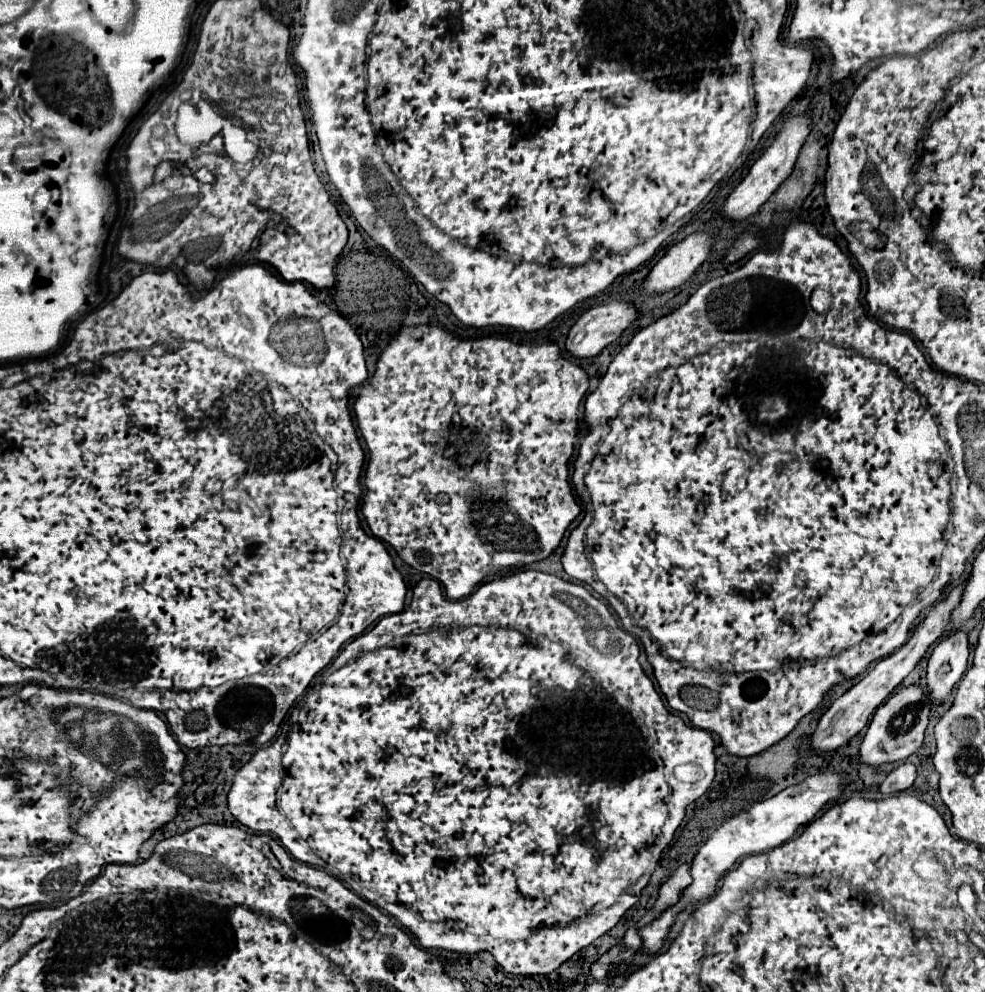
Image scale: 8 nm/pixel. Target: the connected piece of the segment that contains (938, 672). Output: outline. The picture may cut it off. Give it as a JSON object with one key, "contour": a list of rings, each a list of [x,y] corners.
{"contour":[[[955,631],[935,645],[927,663],[927,687],[931,699],[943,701],[951,693],[953,685],[967,669],[967,657],[969,641],[965,631]]]}

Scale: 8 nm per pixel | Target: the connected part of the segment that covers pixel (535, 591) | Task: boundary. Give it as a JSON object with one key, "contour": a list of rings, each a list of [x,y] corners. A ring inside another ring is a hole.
{"contour":[[[523,571],[485,583],[461,601],[451,601],[443,595],[441,585],[435,579],[421,579],[415,585],[413,601],[405,611],[383,617],[373,629],[353,639],[321,673],[319,683],[295,703],[277,733],[277,737],[285,735],[287,751],[285,743],[271,743],[265,749],[259,749],[249,763],[239,767],[227,795],[229,811],[251,831],[273,833],[279,837],[293,859],[319,869],[323,867],[323,859],[329,875],[339,879],[347,889],[355,891],[371,905],[381,907],[385,913],[395,917],[403,929],[415,935],[421,947],[457,953],[489,951],[507,973],[549,975],[577,951],[593,943],[595,937],[613,929],[623,913],[637,903],[663,849],[671,843],[681,825],[685,807],[701,797],[715,777],[713,737],[703,729],[687,725],[679,715],[673,715],[663,705],[661,695],[655,691],[653,681],[645,675],[637,659],[639,645],[633,635],[625,633],[617,625],[609,607],[601,599],[595,599],[583,585],[539,571]],[[687,763],[693,767],[693,777],[681,781],[675,775],[675,769]],[[481,867],[501,867],[501,871],[485,871],[485,875],[477,875]],[[409,883],[417,883],[413,887],[419,891],[413,889],[413,897],[401,897],[401,887],[409,887]],[[477,935],[491,935],[503,940],[493,943],[493,939],[483,939],[483,936],[477,939]]]}

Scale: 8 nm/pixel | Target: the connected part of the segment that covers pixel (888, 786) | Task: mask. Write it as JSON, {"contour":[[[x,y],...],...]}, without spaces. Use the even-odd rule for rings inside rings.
{"contour":[[[905,761],[903,765],[895,767],[895,769],[887,775],[887,779],[885,779],[885,781],[881,783],[881,787],[879,787],[879,793],[881,793],[881,795],[901,793],[901,791],[905,791],[905,789],[909,789],[909,787],[913,785],[915,777],[917,777],[915,765],[909,763],[909,761]]]}

